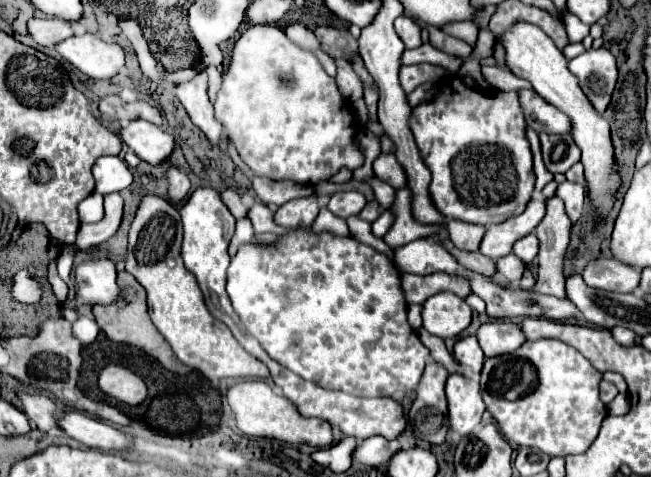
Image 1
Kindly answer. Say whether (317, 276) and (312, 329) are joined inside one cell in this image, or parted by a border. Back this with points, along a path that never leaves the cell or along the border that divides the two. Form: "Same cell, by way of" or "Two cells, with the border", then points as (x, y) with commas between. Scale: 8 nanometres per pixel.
Same cell, by way of (312, 302)

